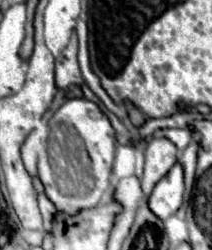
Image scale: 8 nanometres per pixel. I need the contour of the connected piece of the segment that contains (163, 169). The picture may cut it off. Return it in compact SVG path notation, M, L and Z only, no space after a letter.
M151 139L145 149L145 173L143 191L149 197L151 187L177 163L177 147L169 139Z

